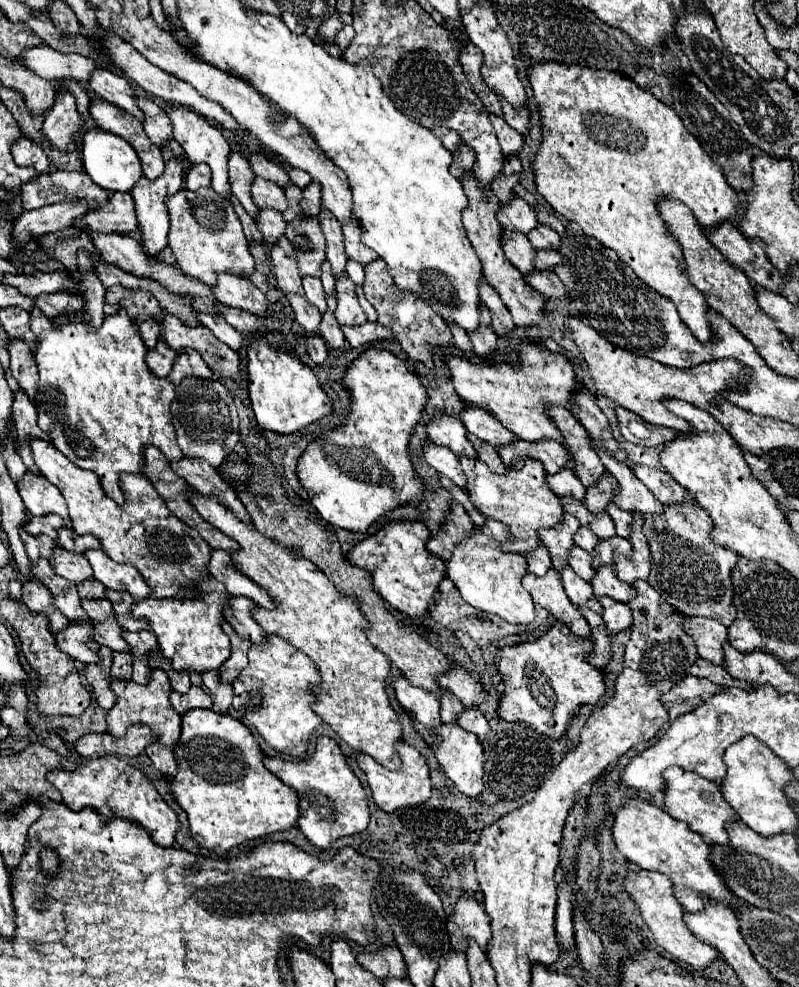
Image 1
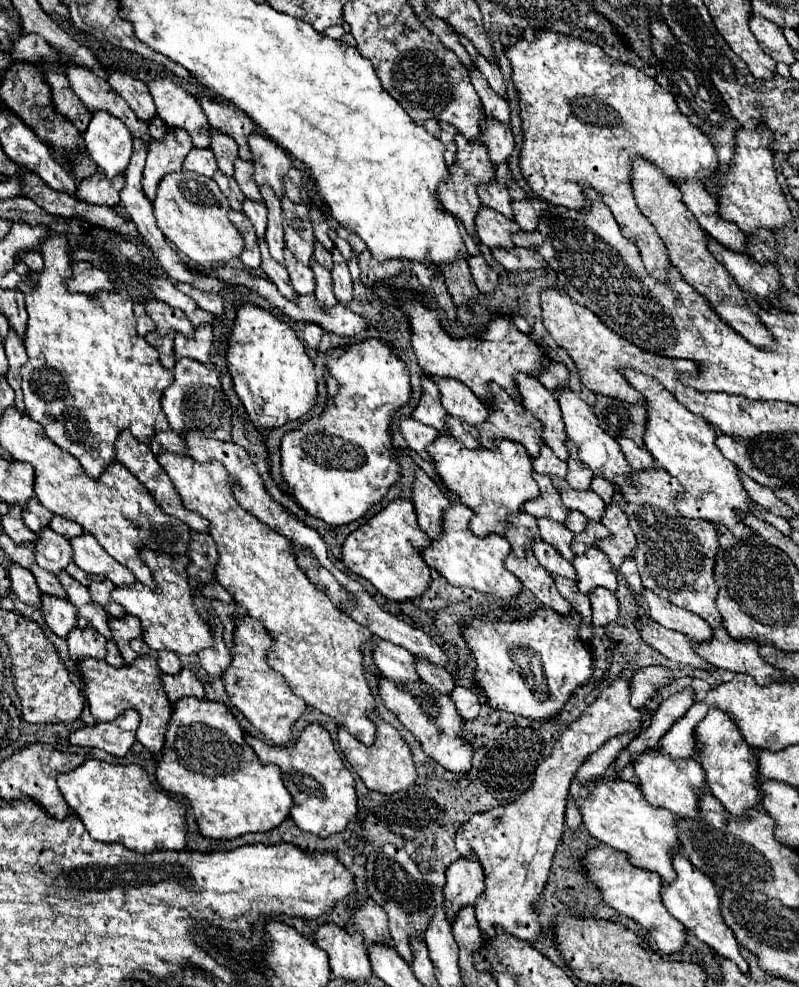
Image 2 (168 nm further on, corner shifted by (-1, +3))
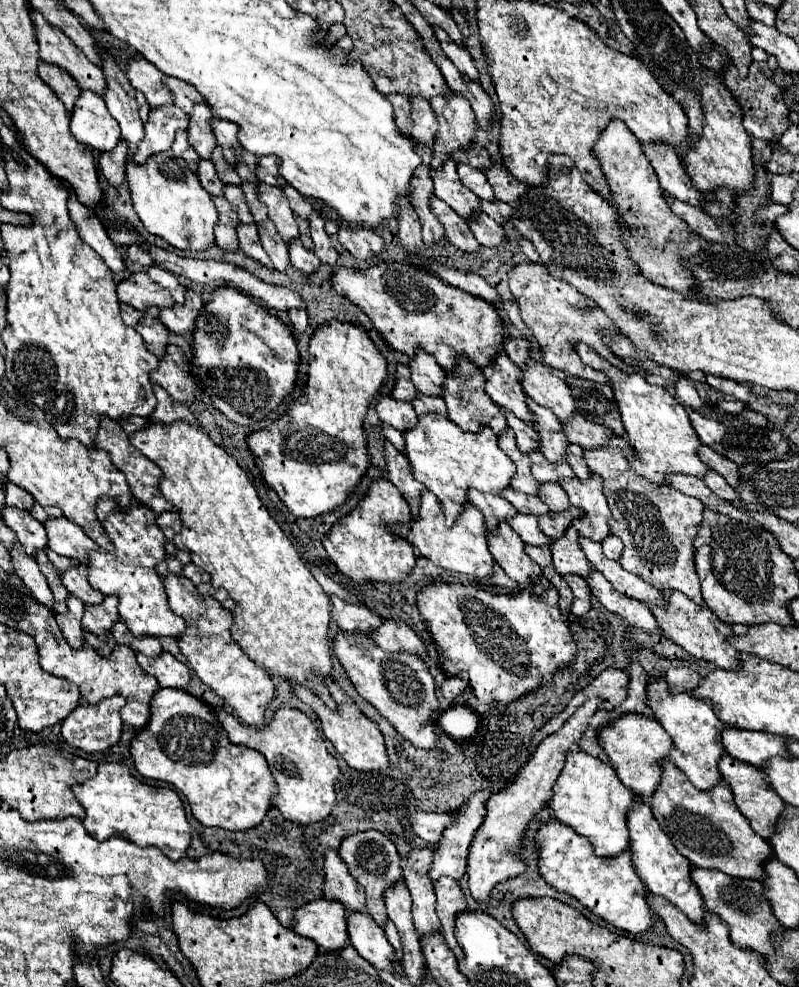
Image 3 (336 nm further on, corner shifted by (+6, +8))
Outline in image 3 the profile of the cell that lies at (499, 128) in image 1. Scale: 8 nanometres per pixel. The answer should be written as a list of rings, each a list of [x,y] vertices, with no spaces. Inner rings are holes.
[[[434,28],[434,34],[436,34],[442,50],[446,52],[446,56],[454,62],[454,66],[456,66],[462,74],[466,74],[472,82],[480,82],[480,74],[478,74],[478,70],[476,70],[476,66],[474,66],[474,60],[472,60],[472,56],[470,56],[470,52],[464,50],[464,48],[460,48],[442,28]]]

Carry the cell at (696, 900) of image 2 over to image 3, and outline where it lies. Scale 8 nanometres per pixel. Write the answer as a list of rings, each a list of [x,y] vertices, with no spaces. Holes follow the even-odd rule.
[[[642,800],[642,804],[636,804],[628,812],[628,830],[630,830],[630,852],[632,852],[634,868],[638,876],[646,882],[646,888],[654,896],[666,898],[670,904],[680,908],[690,920],[694,920],[694,924],[702,926],[706,910],[704,910],[704,898],[690,876],[692,866],[682,854],[678,854],[670,838],[660,830],[660,824],[654,820],[648,802]]]

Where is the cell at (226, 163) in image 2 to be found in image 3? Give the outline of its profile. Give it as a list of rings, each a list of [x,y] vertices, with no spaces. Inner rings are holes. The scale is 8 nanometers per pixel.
[[[196,104],[194,110],[188,114],[190,128],[188,128],[188,140],[192,148],[198,152],[200,158],[210,158],[214,148],[218,146],[214,130],[210,120],[214,118],[210,114],[210,108],[206,104]]]

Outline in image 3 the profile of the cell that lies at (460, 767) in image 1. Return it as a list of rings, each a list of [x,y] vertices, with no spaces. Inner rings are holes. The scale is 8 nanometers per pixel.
[[[346,632],[334,638],[334,654],[338,656],[358,694],[366,698],[408,742],[424,750],[436,748],[438,736],[432,732],[432,726],[436,726],[440,716],[440,704],[434,692],[434,676],[418,656],[390,654],[376,646],[370,638]]]

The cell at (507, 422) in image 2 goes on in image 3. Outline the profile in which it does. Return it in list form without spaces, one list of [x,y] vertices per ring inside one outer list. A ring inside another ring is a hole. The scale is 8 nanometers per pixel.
[[[458,362],[456,370],[448,372],[448,380],[444,384],[444,402],[446,402],[446,408],[448,408],[448,418],[458,424],[462,430],[466,432],[476,432],[476,430],[482,430],[484,426],[490,426],[494,430],[496,436],[504,434],[508,430],[508,422],[504,418],[504,412],[498,404],[494,404],[490,400],[490,396],[484,392],[484,376],[480,372],[480,368],[476,368],[472,362]]]

